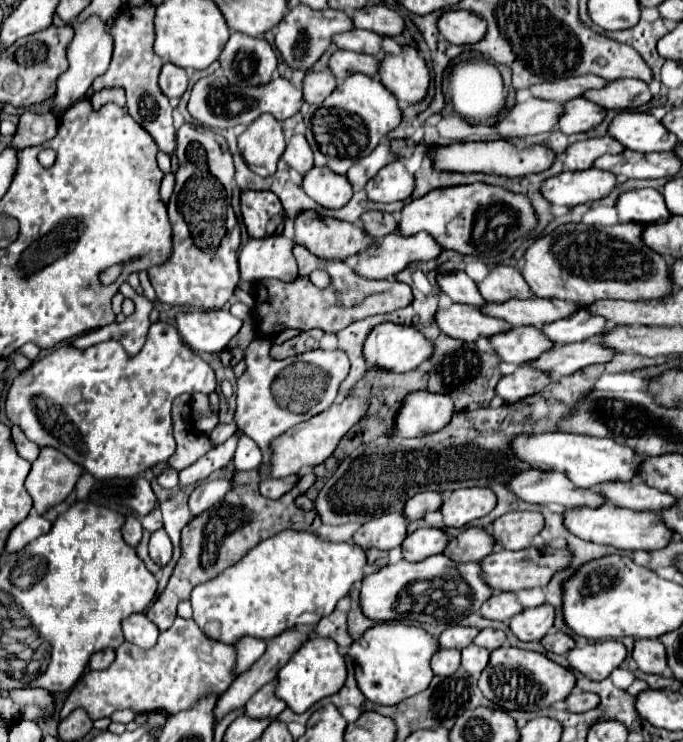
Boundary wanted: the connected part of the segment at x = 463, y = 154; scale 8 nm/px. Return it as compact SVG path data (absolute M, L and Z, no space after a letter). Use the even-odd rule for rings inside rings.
M493 140L493 142L465 142L465 144L451 144L445 148L437 148L433 154L433 166L437 170L447 170L447 172L485 172L485 174L499 174L499 176L509 176L509 178L519 178L527 176L533 172L541 172L553 162L553 152L547 150L545 146L531 146L523 152L519 152L513 144L507 140Z

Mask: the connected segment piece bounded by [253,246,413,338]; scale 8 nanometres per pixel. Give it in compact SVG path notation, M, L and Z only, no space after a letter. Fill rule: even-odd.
M293 246L293 254L295 260L299 264L299 278L295 278L293 282L281 282L281 280L261 280L255 284L255 306L253 306L253 316L257 318L257 334L265 336L265 338L273 338L283 330L311 330L311 328L319 328L323 332L339 332L345 326L349 326L355 320L363 320L375 314L389 314L395 312L399 308L405 308L411 300L411 288L403 282L397 280L361 280L359 276L353 276L353 270L341 262L341 260L325 260L319 258L315 254L311 254L305 246ZM313 270L325 270L331 276L331 284L327 288L317 288L311 280L309 274ZM351 298L359 300L359 302L349 302Z

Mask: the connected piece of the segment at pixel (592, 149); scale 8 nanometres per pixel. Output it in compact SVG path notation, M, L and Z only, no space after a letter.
M601 136L601 138L589 138L571 144L565 150L565 160L563 160L563 170L587 170L591 168L593 160L603 154L619 154L623 152L623 146L613 140L611 136Z

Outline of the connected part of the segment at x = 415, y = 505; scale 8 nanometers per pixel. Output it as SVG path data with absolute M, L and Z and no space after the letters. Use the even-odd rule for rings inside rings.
M421 492L417 496L413 496L405 508L403 508L403 514L407 518L415 518L415 516L421 516L425 512L433 512L441 506L441 496L439 492Z

